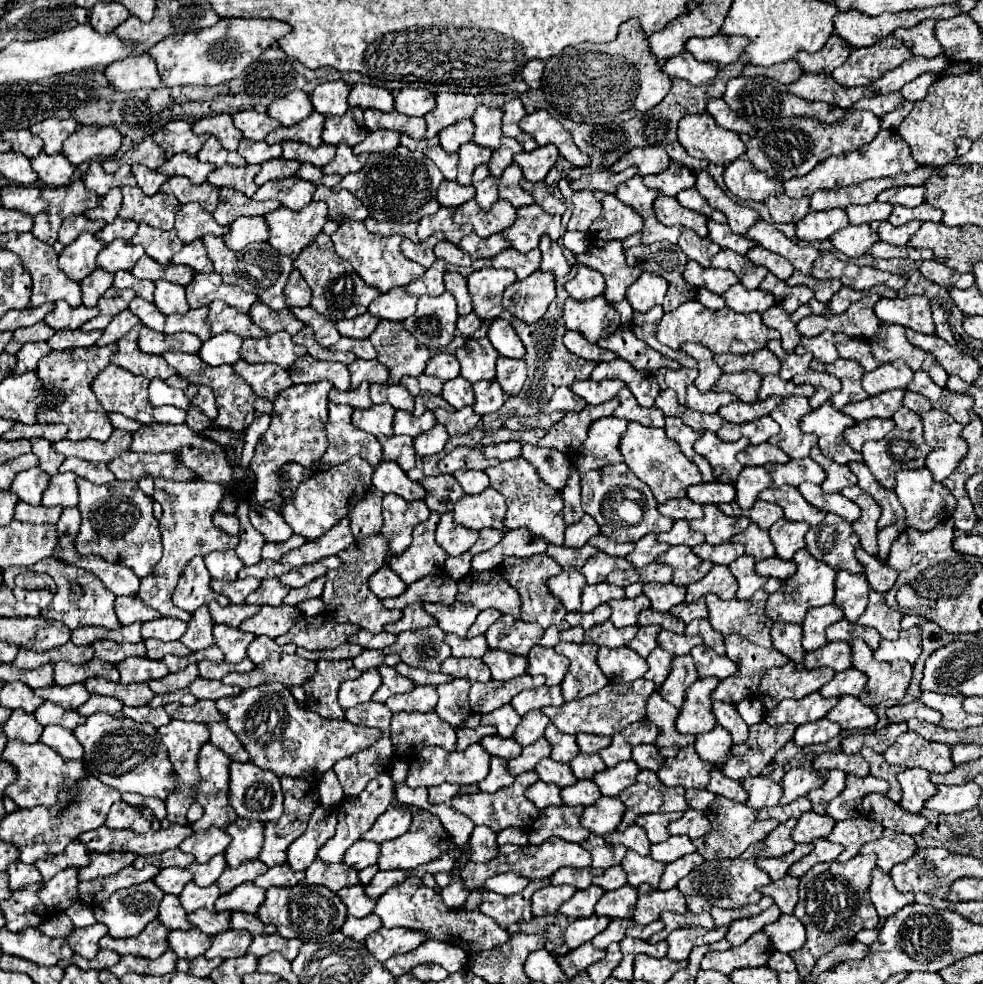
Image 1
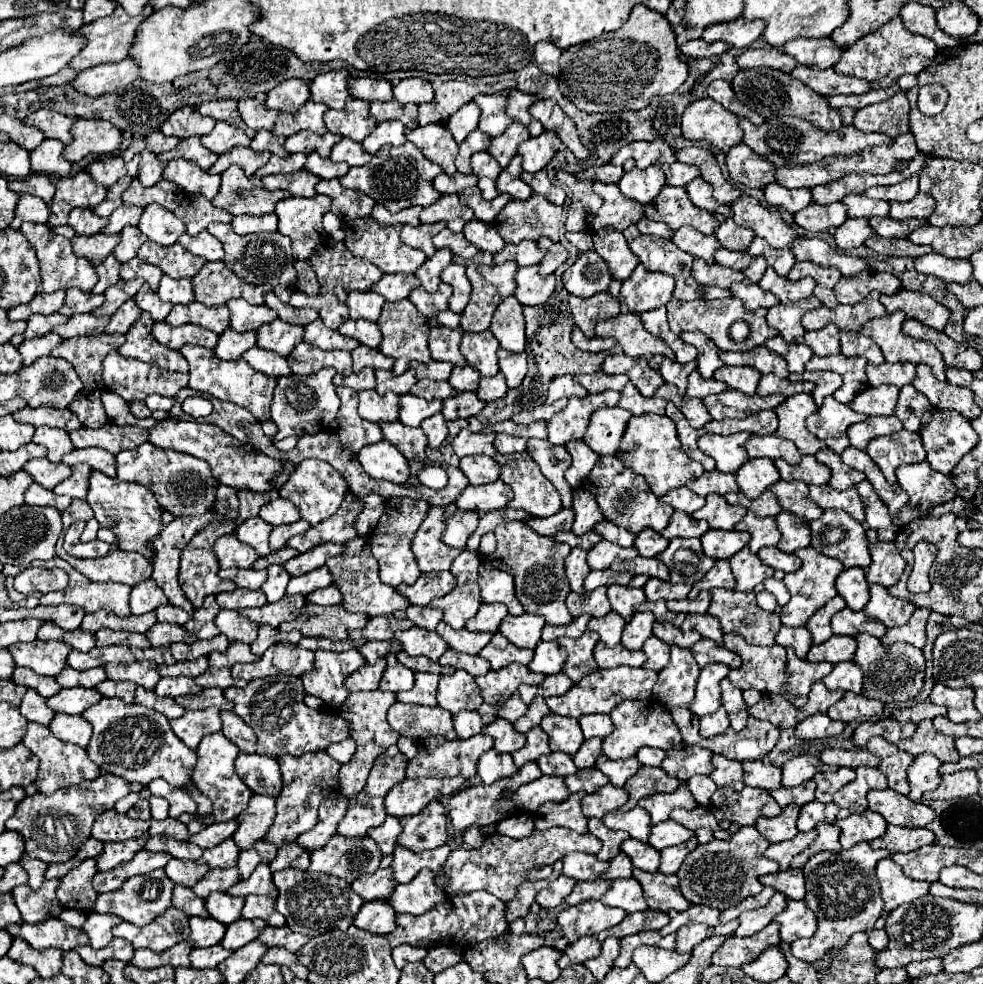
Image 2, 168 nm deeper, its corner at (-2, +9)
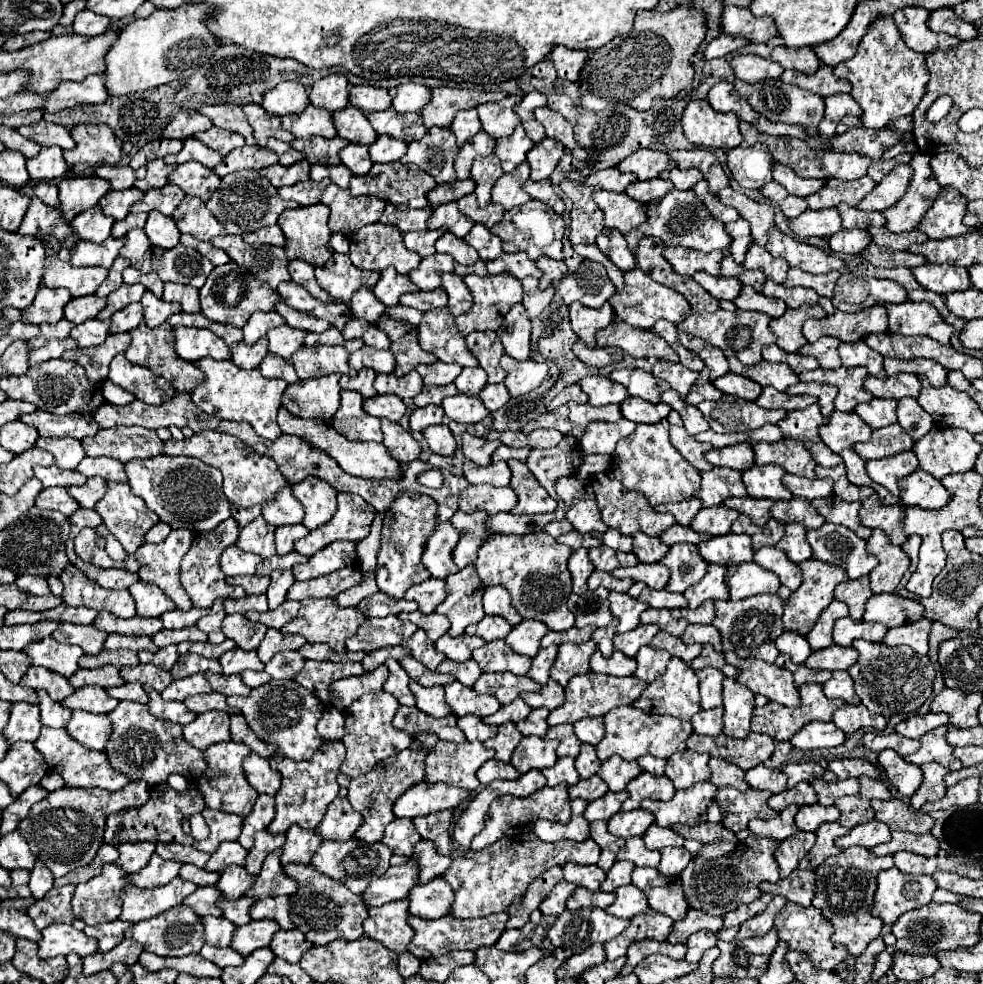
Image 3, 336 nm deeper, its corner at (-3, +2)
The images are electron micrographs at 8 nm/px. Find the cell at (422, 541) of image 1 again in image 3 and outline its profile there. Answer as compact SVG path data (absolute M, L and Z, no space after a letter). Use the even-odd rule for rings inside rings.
M439 522L435 526L435 532L427 540L423 552L423 564L433 578L445 580L449 574L455 574L459 570L451 556L457 542L459 542L459 532L451 526L451 522Z

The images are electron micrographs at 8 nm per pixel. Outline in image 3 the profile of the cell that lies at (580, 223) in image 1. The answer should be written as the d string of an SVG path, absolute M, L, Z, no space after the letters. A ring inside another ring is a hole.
M565 180L561 182L561 190L573 202L571 234L569 234L571 244L595 244L595 238L605 228L603 210L593 200L595 188Z

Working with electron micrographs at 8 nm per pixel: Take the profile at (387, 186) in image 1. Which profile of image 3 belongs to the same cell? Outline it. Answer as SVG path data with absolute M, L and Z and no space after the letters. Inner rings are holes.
M389 162L389 164L373 164L373 168L369 170L369 174L365 176L353 176L351 178L351 194L353 196L377 196L377 198L383 198L391 204L405 204L405 206L411 206L411 208L423 208L427 206L427 192L433 190L437 186L437 182L429 176L429 174L423 174L423 170L419 170L417 166L405 166L401 162Z

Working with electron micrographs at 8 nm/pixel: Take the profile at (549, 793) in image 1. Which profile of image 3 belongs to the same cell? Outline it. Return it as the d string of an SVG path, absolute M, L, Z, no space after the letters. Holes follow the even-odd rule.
M559 784L559 786L553 786L553 788L543 788L527 798L511 798L511 796L503 796L503 798L497 798L495 802L491 802L491 808L485 816L485 828L473 838L471 842L471 848L473 850L483 850L487 846L491 846L493 842L497 842L499 838L503 836L515 836L517 832L531 832L533 830L533 824L539 820L539 818L547 818L551 822L561 822L561 824L567 824L569 822L569 814L571 814L571 808L569 808L569 786L567 784Z

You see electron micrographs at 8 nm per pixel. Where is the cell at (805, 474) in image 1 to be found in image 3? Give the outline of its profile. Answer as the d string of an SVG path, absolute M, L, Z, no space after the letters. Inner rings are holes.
M787 474L783 484L791 490L793 496L807 498L807 500L825 498L825 496L833 494L833 486L831 486L831 480L829 480L829 478L825 478L825 480L819 480L819 478L807 480L807 478L801 478L801 476L791 476L791 474Z

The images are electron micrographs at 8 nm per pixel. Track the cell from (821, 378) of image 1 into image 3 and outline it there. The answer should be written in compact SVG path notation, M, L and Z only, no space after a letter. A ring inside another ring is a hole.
M809 382L809 384L795 384L791 386L791 390L787 390L787 394L791 396L797 396L797 394L809 394L809 396L815 396L819 400L819 406L821 406L821 414L823 416L829 416L833 412L833 400L837 396L837 390L835 386L831 384L817 384L817 382Z

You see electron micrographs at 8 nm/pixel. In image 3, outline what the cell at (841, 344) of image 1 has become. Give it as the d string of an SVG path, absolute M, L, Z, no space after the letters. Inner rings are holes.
M863 340L851 342L851 344L841 344L839 346L839 356L845 368L853 366L865 366L871 376L875 378L887 378L885 368L883 368L883 356L877 354L875 350L867 348Z

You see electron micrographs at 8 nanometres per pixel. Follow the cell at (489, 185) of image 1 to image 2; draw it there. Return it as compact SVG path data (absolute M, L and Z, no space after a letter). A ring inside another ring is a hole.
M480 151L472 157L472 169L474 169L474 175L478 177L478 187L484 195L484 199L488 199L488 201L494 199L498 195L496 179L502 173L500 163L490 153Z

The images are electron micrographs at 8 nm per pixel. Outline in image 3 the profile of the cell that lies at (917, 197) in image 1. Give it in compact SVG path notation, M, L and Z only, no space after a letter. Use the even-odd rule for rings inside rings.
M899 164L879 184L875 184L875 188L857 204L857 208L883 212L903 196L903 190L907 190L909 180L911 180L911 166Z

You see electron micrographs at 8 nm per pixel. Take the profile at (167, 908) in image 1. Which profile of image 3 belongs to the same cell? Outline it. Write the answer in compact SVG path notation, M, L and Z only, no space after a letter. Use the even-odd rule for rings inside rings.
M207 886L207 888L197 888L183 904L191 906L199 916L219 916L221 910L217 908L217 898L219 898L219 888L217 886Z

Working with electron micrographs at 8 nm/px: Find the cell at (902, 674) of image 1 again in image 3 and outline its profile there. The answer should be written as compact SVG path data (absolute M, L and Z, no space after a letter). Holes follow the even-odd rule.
M855 640L853 648L859 652L859 660L849 668L849 674L855 682L855 692L861 698L861 704L873 714L891 718L899 712L915 712L933 694L935 668L929 662L929 656L919 656L909 646L891 648L867 640Z

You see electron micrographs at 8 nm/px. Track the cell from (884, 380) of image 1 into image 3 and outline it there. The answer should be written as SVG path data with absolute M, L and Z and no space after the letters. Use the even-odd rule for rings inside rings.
M897 374L897 376L889 376L885 380L877 380L877 378L867 376L863 382L863 388L869 390L875 398L901 400L905 396L917 398L921 384L915 374Z

